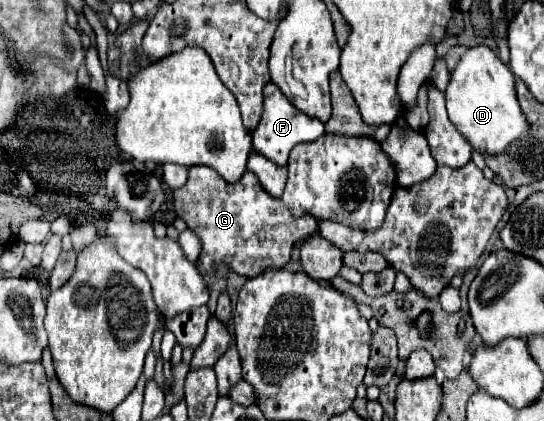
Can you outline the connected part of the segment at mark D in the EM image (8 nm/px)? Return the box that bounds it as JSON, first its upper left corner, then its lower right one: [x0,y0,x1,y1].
[444,44,528,154]

